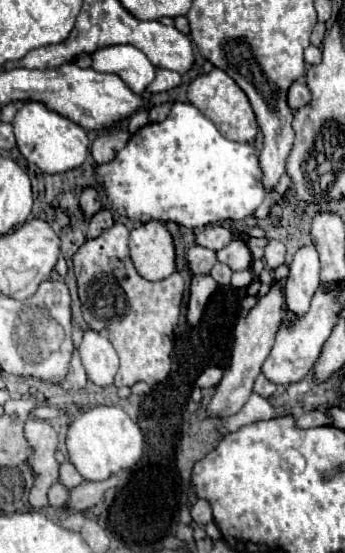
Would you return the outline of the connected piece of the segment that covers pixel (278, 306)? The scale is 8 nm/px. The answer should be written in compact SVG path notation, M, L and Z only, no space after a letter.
M273 283L269 293L259 297L257 305L237 321L235 327L235 345L233 345L233 357L229 369L225 369L221 383L215 389L215 395L211 403L207 405L207 415L235 415L249 399L253 381L261 373L261 365L269 355L269 347L273 347L273 339L277 335L277 327L283 321L285 313L285 297L279 283Z

